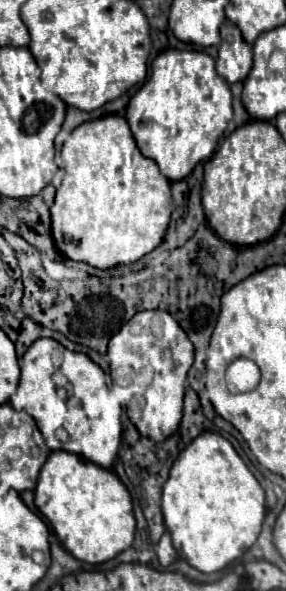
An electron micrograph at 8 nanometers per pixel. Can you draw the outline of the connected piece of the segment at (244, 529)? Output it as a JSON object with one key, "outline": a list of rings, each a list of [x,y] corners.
{"outline":[[[204,432],[172,464],[162,488],[162,514],[176,552],[196,570],[210,574],[232,564],[256,542],[266,516],[264,490],[226,438]]]}

